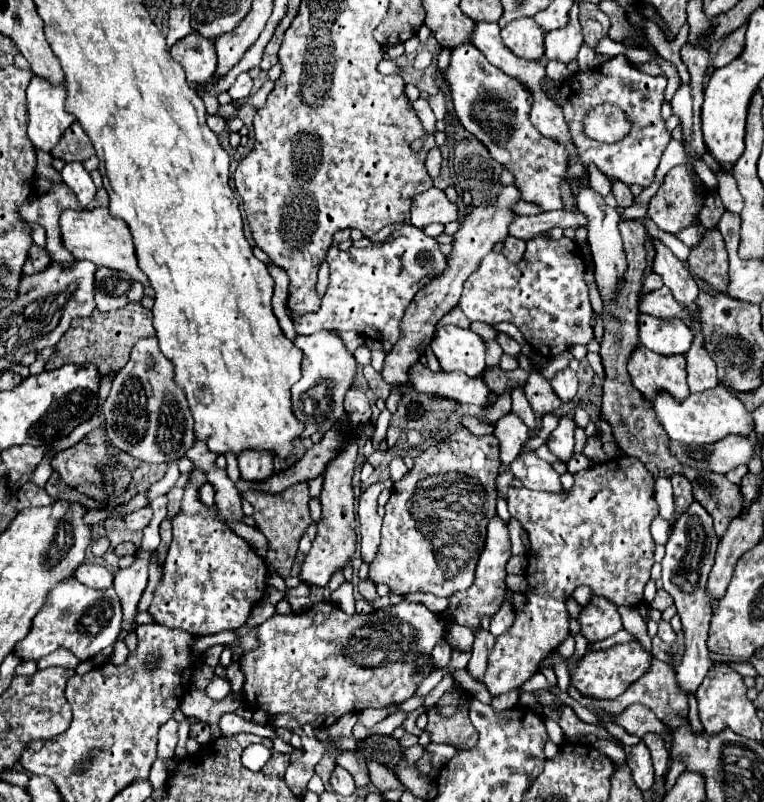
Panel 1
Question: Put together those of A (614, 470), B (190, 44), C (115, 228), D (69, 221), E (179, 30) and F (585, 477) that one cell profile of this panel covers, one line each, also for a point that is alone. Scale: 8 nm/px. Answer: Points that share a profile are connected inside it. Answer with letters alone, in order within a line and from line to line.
A F
B
C D
E

